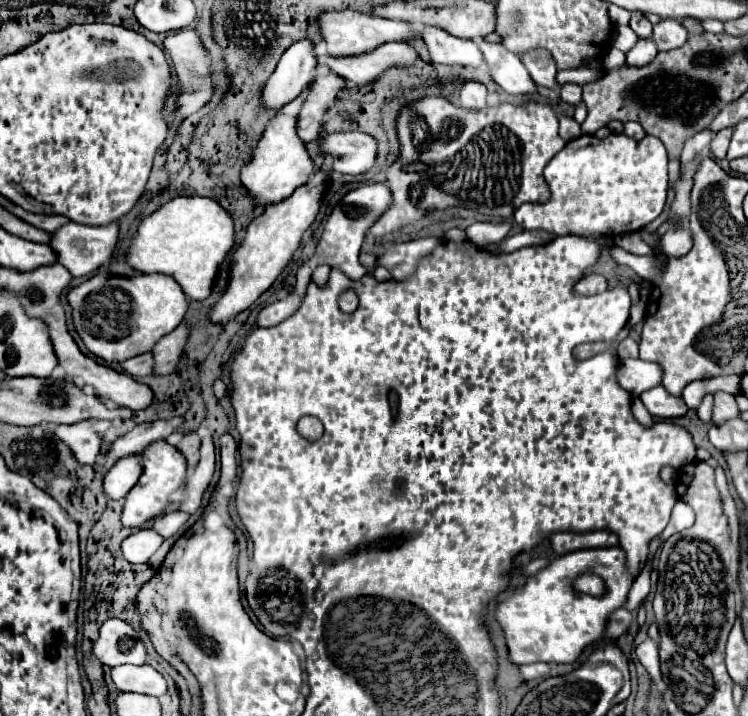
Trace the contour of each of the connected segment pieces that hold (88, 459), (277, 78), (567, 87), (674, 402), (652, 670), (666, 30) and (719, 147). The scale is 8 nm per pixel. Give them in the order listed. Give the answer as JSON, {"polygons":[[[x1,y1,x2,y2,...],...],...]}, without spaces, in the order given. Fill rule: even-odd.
{"polygons":[[[82,420,76,424,56,426,54,434,62,438,62,442,70,446,70,450,74,450,74,456,78,458,78,462,94,464,96,458,100,456,100,444,102,444,102,438,94,430,94,426,96,426,96,420]],[[310,38,294,42,280,58,278,68,264,86,264,104,272,110,280,110,292,102,304,86,312,82,312,72,318,64,316,46]],[[564,84,560,90,560,96,566,104,570,106,578,106,582,102,582,88,576,84]],[[662,386,642,392,640,400,648,408,648,412,656,418,676,418,676,416,684,416,688,412,688,406,684,404,684,400,670,396]],[[648,638,637,646,635,653,642,662,642,666,648,670,652,682,658,686,658,690,662,690,664,682,662,682,662,672,660,672,658,644]],[[666,18,654,26,652,40,656,42,658,50,674,50,674,48,680,48,686,44,688,32,684,26,680,26,678,20]],[[724,128,724,130,720,130,718,134,714,134,714,138,712,138,712,142,710,142,710,150,712,150,714,158,724,158,724,156,726,156,730,138,732,138,732,128]]]}

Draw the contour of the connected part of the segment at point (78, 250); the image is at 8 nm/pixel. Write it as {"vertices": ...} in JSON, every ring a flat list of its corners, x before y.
{"vertices":[[68,222,66,226,62,226,62,230,54,232,54,242,50,242,50,246,58,254,58,262,64,268,68,268,72,276,88,276,96,268,100,268,112,260,116,242,118,242,118,222,112,222,110,226,98,226,98,228]]}

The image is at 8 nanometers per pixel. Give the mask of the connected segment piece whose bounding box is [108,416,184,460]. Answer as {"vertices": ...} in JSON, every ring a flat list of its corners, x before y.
{"vertices":[[176,416,172,420,156,420,156,422,146,422,146,424,136,424,130,428,128,434,118,438,116,442,110,444,108,458,118,460,130,454,142,454,146,446,158,440,166,440,172,432,176,432,184,424,182,416]]}

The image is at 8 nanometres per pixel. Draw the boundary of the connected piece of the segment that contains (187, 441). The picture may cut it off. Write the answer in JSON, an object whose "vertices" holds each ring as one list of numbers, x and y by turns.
{"vertices":[[190,432,182,438,182,442,178,444,178,450,186,456,188,468,196,468,198,460,200,460,200,436,196,432]]}

